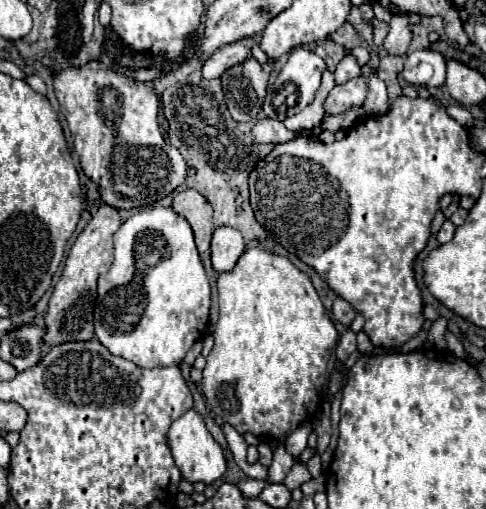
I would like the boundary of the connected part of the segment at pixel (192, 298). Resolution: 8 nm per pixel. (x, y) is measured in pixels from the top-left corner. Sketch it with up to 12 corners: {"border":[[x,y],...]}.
{"border":[[146,208],[114,234],[94,334],[140,368],[180,364],[211,287],[192,228]]}

